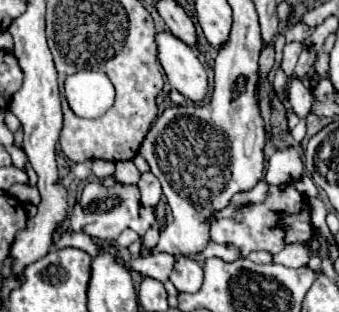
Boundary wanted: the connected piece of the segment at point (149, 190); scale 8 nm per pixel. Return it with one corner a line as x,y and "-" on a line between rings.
151,171
141,175
137,187
139,187
139,193
141,193
141,205
143,207
157,207
159,205
159,199
161,199
163,191
161,191
159,179

